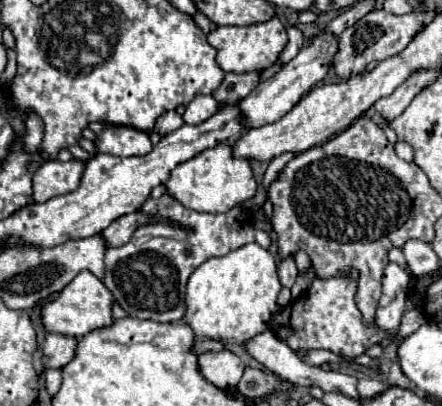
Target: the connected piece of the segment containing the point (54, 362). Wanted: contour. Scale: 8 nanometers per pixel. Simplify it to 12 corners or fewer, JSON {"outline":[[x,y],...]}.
{"outline":[[47,333],[43,365],[65,367],[79,339]]}

